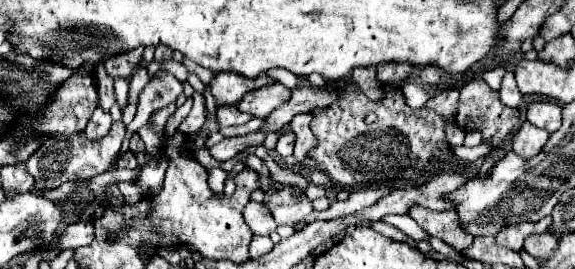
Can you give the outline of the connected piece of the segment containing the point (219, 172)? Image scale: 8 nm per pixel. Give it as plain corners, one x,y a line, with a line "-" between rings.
220,167
212,168
208,171
208,183
213,194
221,194
224,190
225,181
227,178
227,172
222,170

